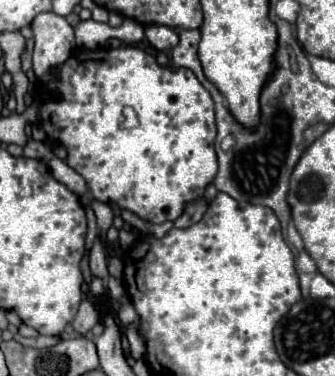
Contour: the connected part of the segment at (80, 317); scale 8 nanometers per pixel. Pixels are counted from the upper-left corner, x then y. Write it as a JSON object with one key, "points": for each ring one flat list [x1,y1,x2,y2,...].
{"points":[[83,299,81,305,79,305,79,311,77,311,75,319,73,319,75,333,79,333,79,335,87,333,97,321,99,321,99,315,95,313,95,307,93,307,91,299]]}

